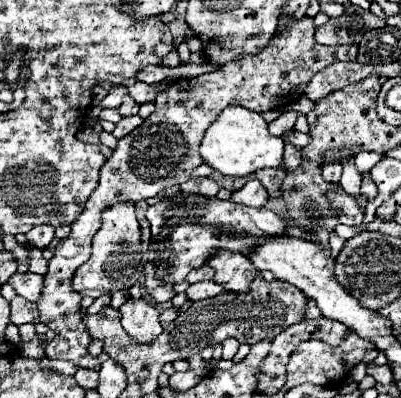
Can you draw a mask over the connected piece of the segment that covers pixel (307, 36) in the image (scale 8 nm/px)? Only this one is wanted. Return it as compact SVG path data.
M284 16L290 24L284 30L272 36L272 44L264 48L264 52L256 56L242 56L240 60L232 60L232 64L224 64L214 72L200 74L192 78L192 88L188 88L188 80L174 82L166 92L156 96L156 110L128 136L124 136L118 146L112 150L112 156L100 168L98 188L88 198L82 214L72 222L72 232L68 238L58 240L54 248L54 256L48 262L48 272L44 276L44 288L38 300L40 312L64 312L64 338L54 338L46 344L44 354L48 358L60 358L74 362L82 368L100 368L100 360L92 358L88 352L90 336L82 324L80 300L78 292L72 290L70 280L80 264L84 264L90 256L90 242L94 234L100 230L102 212L120 202L138 202L150 196L156 196L164 188L182 184L190 178L192 170L202 164L198 146L216 116L232 102L242 104L254 112L266 110L282 110L286 104L298 100L304 92L308 80L336 60L356 60L358 46L322 46L314 40L314 20L310 16L302 16L300 20L292 16Z

